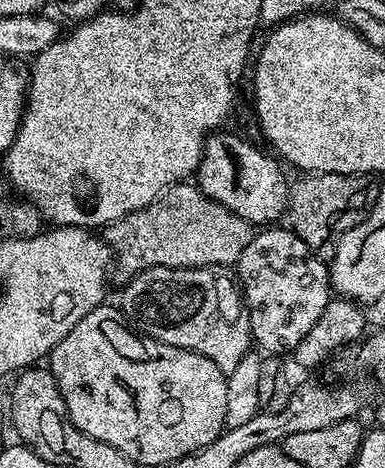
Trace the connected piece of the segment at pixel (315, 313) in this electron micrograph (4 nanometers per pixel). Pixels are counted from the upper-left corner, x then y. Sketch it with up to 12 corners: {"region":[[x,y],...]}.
{"region":[[294,231],[252,234],[237,264],[251,337],[291,353],[333,297]]}

